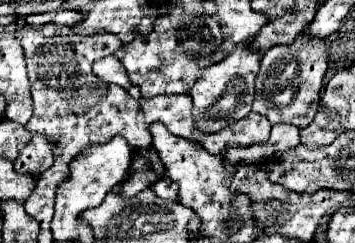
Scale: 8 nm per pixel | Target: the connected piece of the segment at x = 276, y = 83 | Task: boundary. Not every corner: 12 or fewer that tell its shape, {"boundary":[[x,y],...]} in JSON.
{"boundary":[[304,32],[260,60],[252,110],[272,124],[312,124],[328,68]]}

